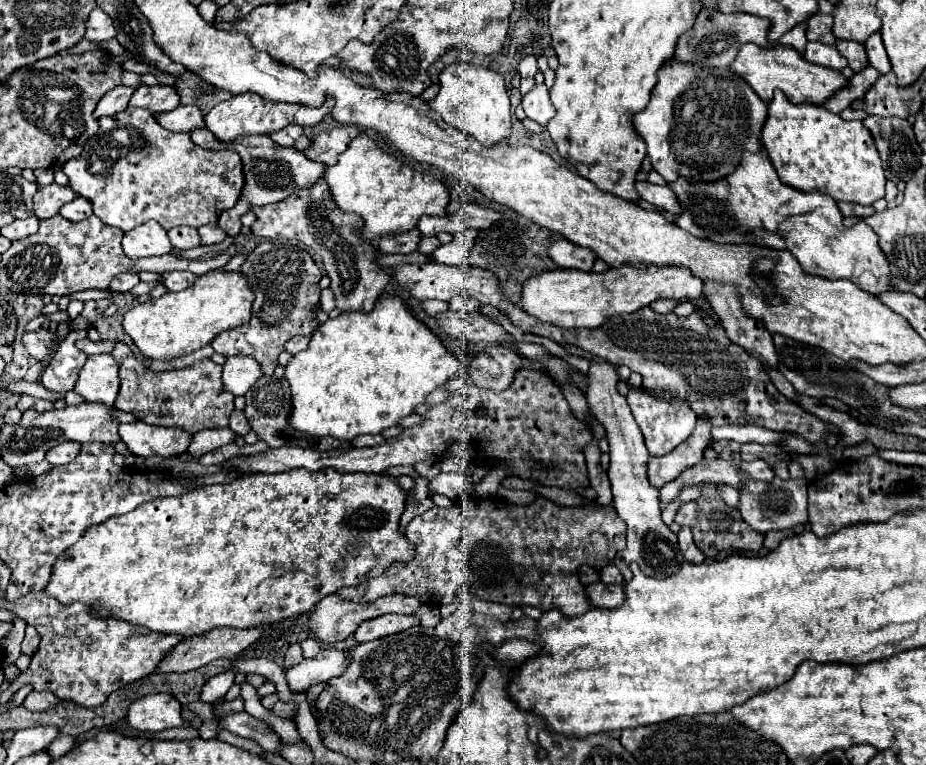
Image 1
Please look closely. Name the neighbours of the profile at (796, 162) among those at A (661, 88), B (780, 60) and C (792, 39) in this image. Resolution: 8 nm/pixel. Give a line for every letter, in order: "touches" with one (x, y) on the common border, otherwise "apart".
A: touches (762, 127)
B: touches (793, 102)
C: apart

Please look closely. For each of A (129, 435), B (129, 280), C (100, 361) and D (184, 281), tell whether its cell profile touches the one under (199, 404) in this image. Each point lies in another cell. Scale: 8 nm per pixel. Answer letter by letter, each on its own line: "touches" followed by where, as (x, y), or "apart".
A: touches (166, 426)
B: apart
C: touches (118, 376)
D: apart

